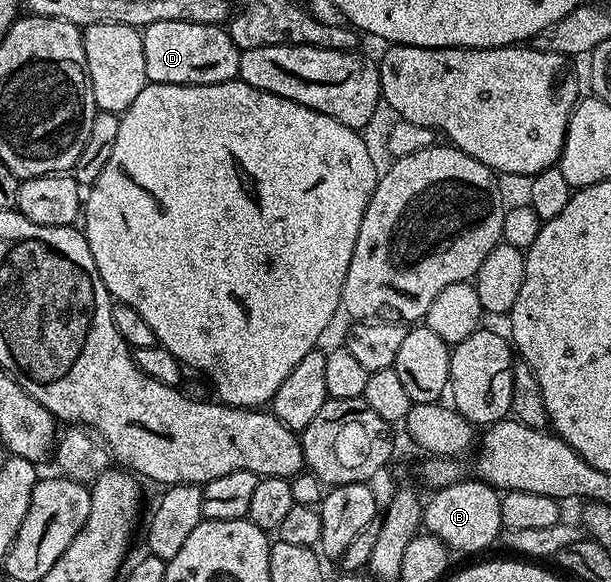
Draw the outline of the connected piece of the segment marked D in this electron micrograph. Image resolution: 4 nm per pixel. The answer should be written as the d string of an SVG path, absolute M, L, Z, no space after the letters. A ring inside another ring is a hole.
M161 21L141 30L147 82L156 85L215 85L235 80L240 50L220 25L191 21Z

